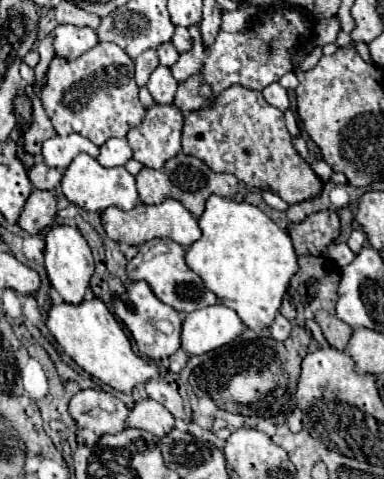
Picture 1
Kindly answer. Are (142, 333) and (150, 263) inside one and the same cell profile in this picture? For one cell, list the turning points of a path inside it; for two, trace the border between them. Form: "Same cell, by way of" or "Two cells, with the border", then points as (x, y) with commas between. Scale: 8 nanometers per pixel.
Two cells, with the border (129, 281), (147, 283), (159, 301), (184, 314)

